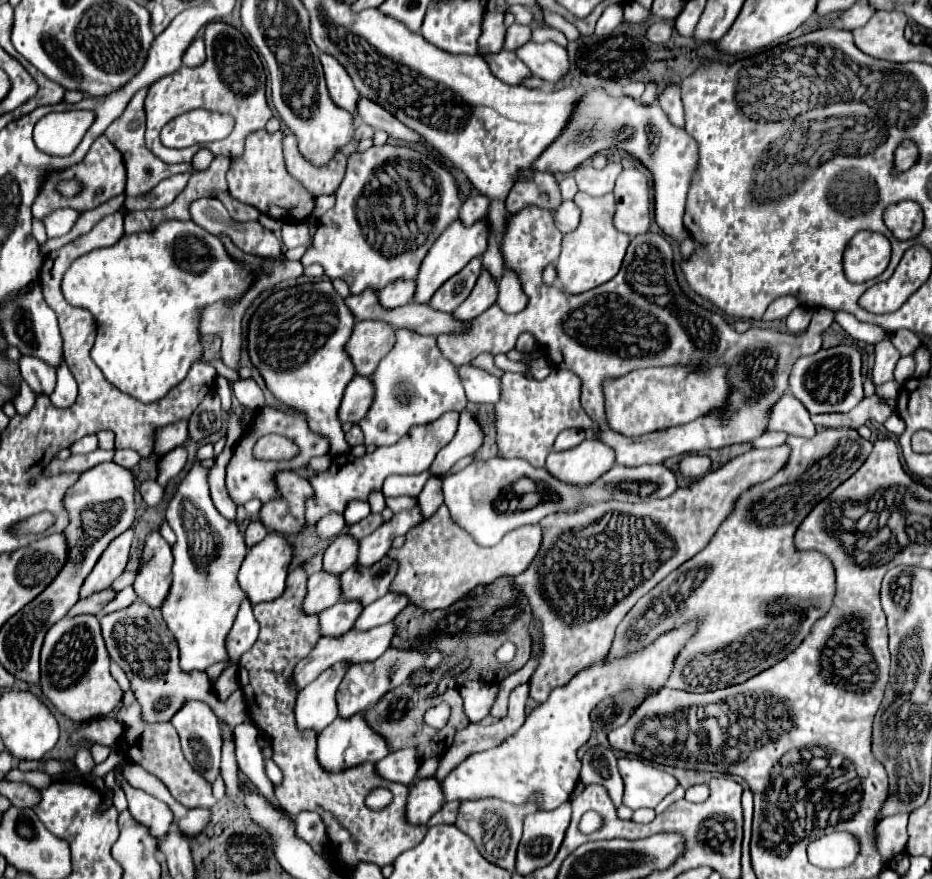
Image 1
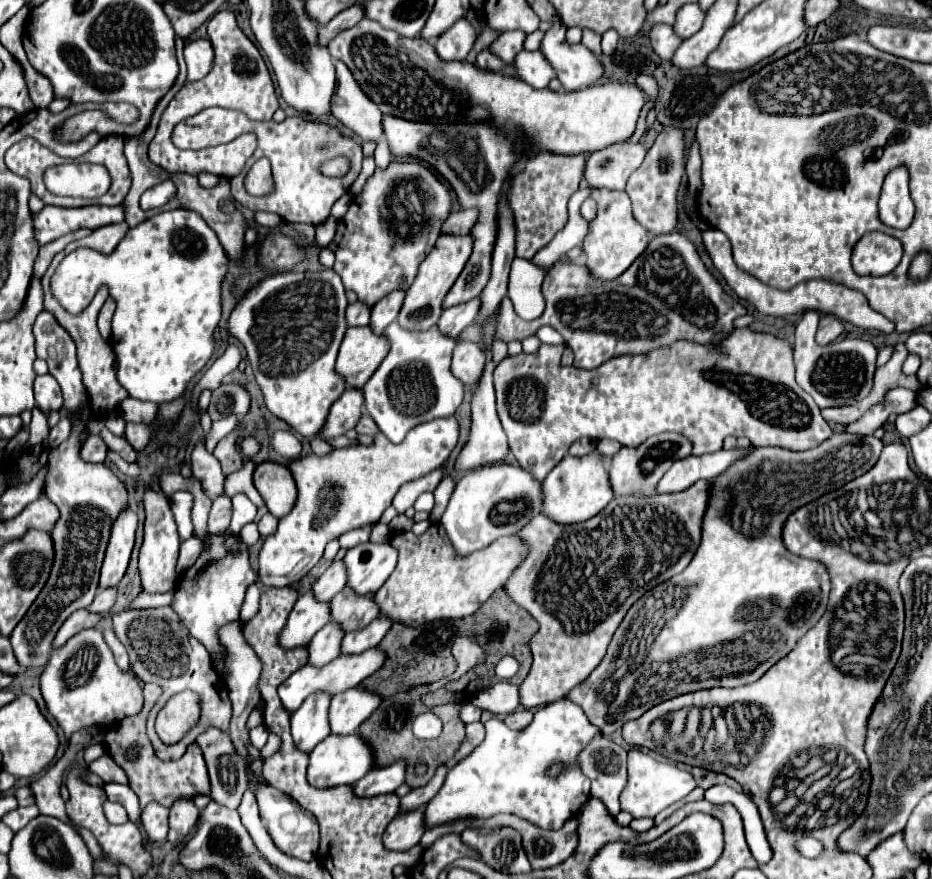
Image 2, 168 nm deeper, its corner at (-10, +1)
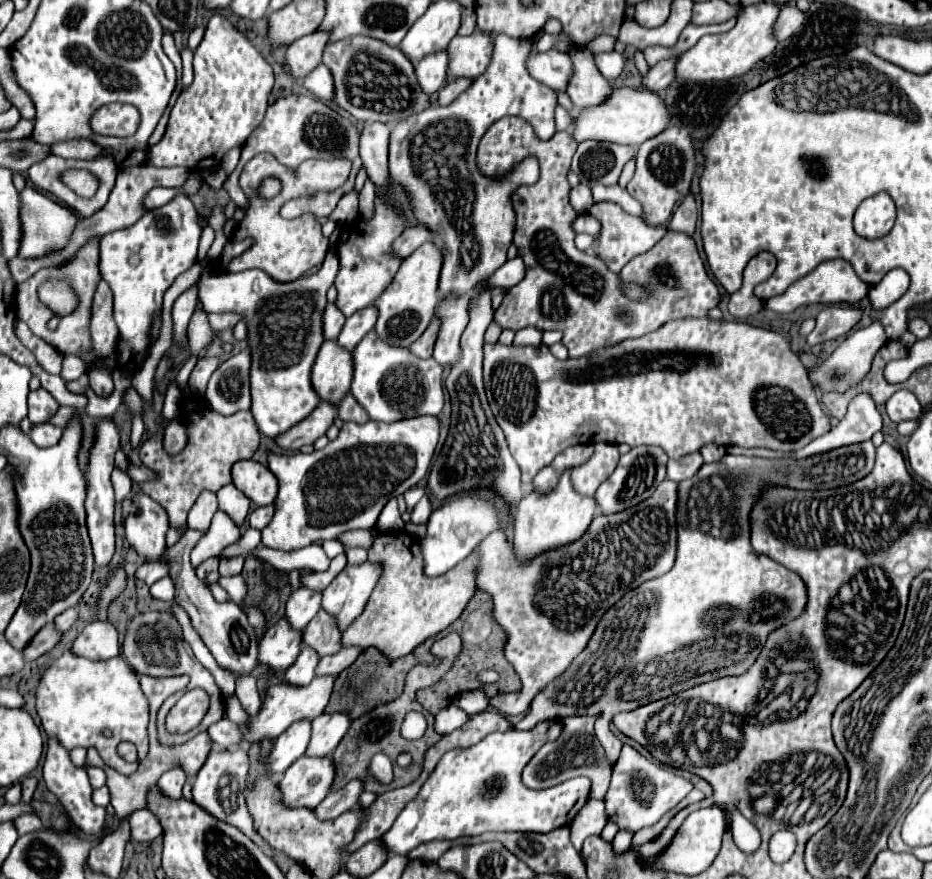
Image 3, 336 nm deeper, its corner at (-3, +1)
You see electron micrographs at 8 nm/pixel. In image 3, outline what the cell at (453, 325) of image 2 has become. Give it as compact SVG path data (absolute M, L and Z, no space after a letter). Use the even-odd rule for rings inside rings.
M437 319L431 321L431 325L425 329L425 333L413 343L409 345L409 351L419 357L419 359L429 359L433 355L433 341L435 341L435 335L437 335Z

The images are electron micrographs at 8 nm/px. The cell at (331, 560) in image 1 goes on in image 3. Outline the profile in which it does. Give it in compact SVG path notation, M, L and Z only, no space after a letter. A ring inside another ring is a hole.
M307 587L295 591L287 601L287 613L285 619L289 621L291 629L301 631L305 625L315 617L315 613L321 609L321 593L315 593Z

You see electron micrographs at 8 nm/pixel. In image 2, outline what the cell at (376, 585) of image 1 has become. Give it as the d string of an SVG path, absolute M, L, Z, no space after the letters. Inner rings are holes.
M348 585L330 601L330 609L332 621L338 621L344 631L362 629L378 615L374 593L356 595L356 591Z

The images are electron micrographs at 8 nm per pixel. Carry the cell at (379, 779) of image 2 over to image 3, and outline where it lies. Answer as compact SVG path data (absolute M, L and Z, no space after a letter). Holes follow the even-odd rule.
M349 781L349 785L345 785L339 791L331 791L315 809L315 817L319 821L331 821L337 819L341 813L355 809L357 807L357 797L361 793L361 781Z

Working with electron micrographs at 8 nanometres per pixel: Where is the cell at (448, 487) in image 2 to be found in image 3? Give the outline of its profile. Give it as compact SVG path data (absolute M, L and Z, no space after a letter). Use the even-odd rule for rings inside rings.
M424 495L421 501L415 505L415 509L411 511L411 523L415 523L415 525L427 523L429 515L431 515L431 503L429 503L429 497Z

